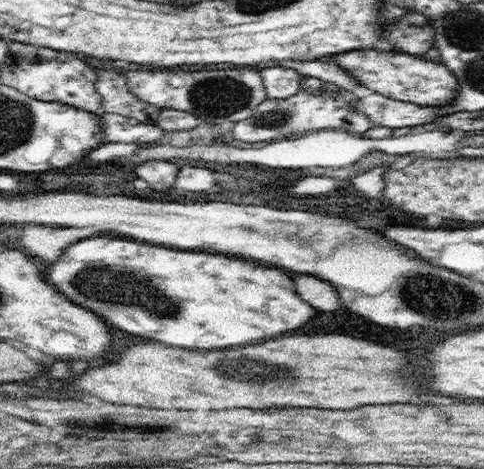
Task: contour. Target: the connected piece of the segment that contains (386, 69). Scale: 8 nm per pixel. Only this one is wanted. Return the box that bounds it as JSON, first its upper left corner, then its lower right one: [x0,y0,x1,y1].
[331,48,457,107]

